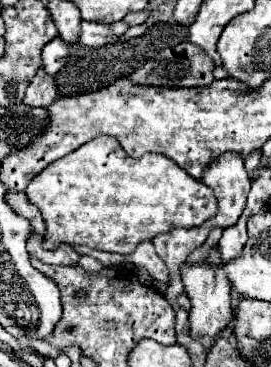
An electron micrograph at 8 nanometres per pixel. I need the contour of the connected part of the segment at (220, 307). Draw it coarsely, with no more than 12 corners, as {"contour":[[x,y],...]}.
{"contour":[[217,246],[183,264],[191,338],[211,348],[233,320],[231,282]]}

